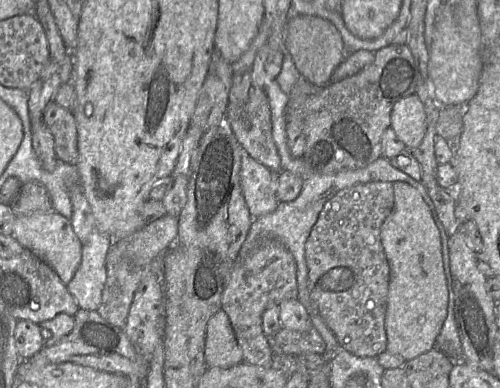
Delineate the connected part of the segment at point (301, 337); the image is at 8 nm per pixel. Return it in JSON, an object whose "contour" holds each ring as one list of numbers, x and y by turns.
{"contour":[[315,327,308,331,293,331,282,328,275,336,269,338,269,345,273,354,300,354,314,353,323,355,326,344]]}

